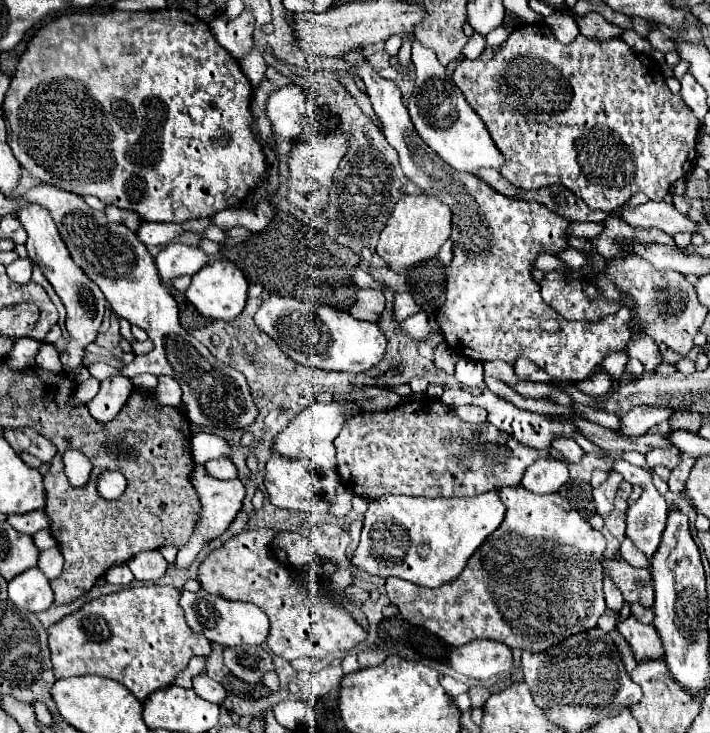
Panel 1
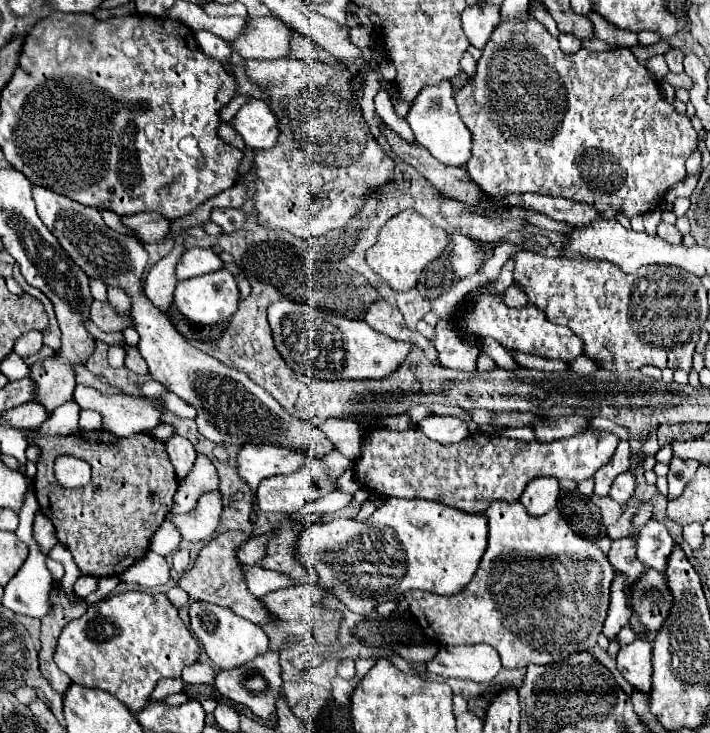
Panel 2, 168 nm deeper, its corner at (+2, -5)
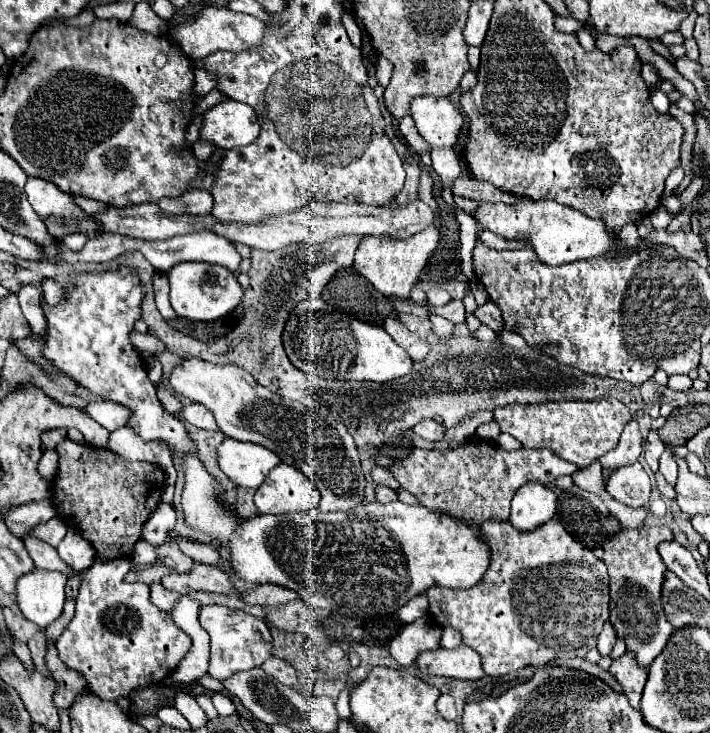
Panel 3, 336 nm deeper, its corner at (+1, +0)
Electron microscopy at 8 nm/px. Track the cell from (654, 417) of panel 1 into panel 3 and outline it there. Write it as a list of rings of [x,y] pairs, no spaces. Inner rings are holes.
[[[471,437],[465,447],[449,449],[445,453],[413,447],[407,457],[395,459],[391,471],[401,487],[413,493],[421,505],[461,523],[481,527],[485,521],[505,521],[509,517],[509,503],[519,487],[527,483],[549,485],[557,477],[577,471],[577,465],[573,463],[555,461],[559,461],[559,457],[547,449],[505,451],[495,443]]]

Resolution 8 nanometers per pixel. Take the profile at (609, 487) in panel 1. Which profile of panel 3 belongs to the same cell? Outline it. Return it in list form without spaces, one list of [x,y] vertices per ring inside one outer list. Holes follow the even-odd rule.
[[[631,419],[621,433],[619,445],[613,451],[609,451],[605,457],[601,457],[599,461],[603,467],[609,467],[609,469],[617,469],[621,465],[635,463],[637,457],[641,455],[641,443],[643,443],[643,437],[641,437],[639,425],[635,419]]]

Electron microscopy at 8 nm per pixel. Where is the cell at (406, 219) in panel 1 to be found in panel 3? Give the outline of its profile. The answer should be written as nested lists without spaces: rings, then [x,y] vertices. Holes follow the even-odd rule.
[[[429,227],[409,239],[395,241],[395,239],[385,239],[385,237],[363,237],[355,257],[353,257],[353,267],[383,295],[387,297],[409,297],[411,287],[417,283],[421,269],[425,267],[429,255],[439,243],[439,229]]]

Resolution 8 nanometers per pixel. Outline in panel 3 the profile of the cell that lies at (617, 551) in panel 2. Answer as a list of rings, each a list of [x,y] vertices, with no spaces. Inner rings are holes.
[[[641,527],[641,529],[621,529],[617,531],[609,541],[603,543],[603,563],[609,571],[609,623],[615,627],[617,637],[621,637],[627,645],[627,651],[633,653],[637,665],[643,669],[649,669],[653,659],[665,649],[669,637],[675,633],[675,627],[667,621],[665,611],[661,611],[661,585],[665,581],[665,563],[661,561],[661,555],[657,551],[659,543],[663,541],[675,541],[675,535],[669,527]]]

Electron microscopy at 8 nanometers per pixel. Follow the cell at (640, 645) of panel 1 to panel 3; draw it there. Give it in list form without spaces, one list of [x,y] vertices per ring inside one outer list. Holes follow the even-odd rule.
[[[625,653],[621,659],[613,661],[611,665],[611,675],[619,681],[619,685],[623,687],[623,693],[629,699],[629,705],[633,709],[639,709],[639,701],[641,701],[641,693],[647,681],[647,671],[641,669],[635,661],[631,653]]]

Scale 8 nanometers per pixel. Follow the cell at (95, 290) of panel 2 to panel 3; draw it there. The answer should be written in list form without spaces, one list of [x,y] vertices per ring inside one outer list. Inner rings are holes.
[[[75,233],[65,235],[61,238],[63,244],[71,249],[72,251],[80,251],[85,243],[87,242],[88,238],[85,234]]]

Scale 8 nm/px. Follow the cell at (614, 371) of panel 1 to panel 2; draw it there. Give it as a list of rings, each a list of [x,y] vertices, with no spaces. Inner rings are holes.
[[[582,355],[569,362],[572,371],[580,374],[580,376],[586,376],[594,374],[600,366],[596,366],[596,362]]]

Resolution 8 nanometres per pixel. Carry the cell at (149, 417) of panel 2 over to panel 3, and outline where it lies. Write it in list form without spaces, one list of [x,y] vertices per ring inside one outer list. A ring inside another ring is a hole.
[[[113,401],[89,403],[85,407],[85,413],[89,413],[89,417],[93,417],[107,431],[115,431],[115,429],[127,425],[127,421],[131,417],[129,409],[125,409],[123,405],[113,405]]]

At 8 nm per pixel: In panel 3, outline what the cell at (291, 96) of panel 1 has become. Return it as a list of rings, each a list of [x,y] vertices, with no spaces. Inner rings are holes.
[[[225,99],[207,109],[199,129],[199,139],[213,143],[217,149],[233,149],[249,145],[259,135],[259,121],[255,111],[239,101]]]

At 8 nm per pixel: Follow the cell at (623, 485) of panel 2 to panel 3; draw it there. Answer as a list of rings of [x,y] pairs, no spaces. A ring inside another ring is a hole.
[[[631,463],[613,471],[605,489],[615,501],[627,507],[643,507],[651,497],[651,481],[641,463]]]

